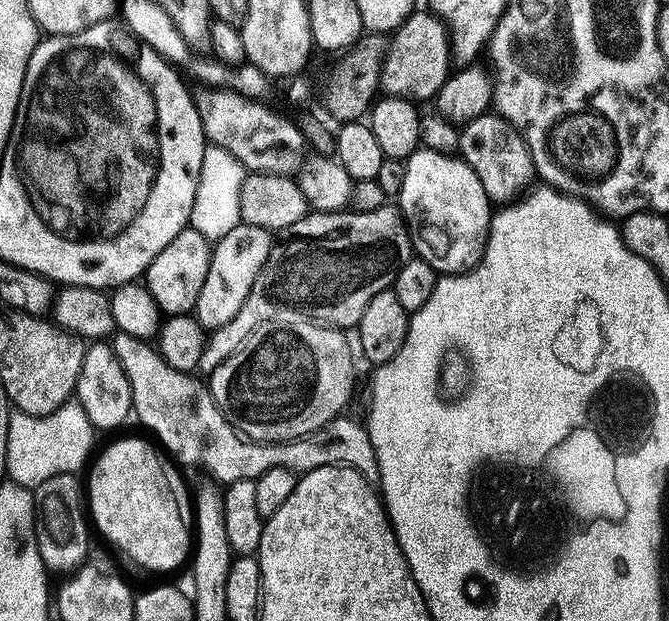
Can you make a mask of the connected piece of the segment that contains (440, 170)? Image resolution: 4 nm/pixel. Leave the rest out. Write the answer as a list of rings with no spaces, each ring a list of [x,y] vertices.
[[[417,148],[406,161],[406,182],[402,184],[398,208],[407,221],[410,242],[412,238],[412,248],[416,251],[413,253],[425,260],[436,273],[459,274],[480,263],[488,245],[488,229],[492,227],[494,208],[477,174],[464,159],[446,152],[435,152],[433,148]]]

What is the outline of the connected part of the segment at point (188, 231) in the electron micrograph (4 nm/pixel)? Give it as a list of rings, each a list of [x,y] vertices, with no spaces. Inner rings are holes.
[[[191,226],[183,228],[150,262],[146,273],[146,287],[152,295],[161,313],[171,316],[183,316],[191,313],[198,302],[198,294],[202,294],[202,286],[206,282],[206,270],[210,270],[210,258],[212,257],[213,245],[202,234],[198,234]]]

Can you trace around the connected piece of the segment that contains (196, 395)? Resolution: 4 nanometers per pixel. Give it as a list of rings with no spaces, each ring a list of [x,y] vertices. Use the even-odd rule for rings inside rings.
[[[117,331],[112,338],[113,352],[130,382],[135,417],[157,437],[154,438],[159,445],[164,446],[177,463],[182,466],[199,465],[226,486],[234,481],[256,480],[268,469],[286,468],[303,474],[336,464],[362,473],[370,484],[379,483],[377,455],[374,454],[368,431],[361,423],[349,421],[346,416],[337,417],[333,430],[338,440],[330,442],[316,440],[320,438],[312,436],[283,444],[249,441],[225,418],[205,383],[199,385],[194,376],[169,367],[157,349],[148,344],[151,343],[122,331]]]

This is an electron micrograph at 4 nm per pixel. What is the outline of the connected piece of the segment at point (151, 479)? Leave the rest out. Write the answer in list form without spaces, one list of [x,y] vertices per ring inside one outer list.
[[[124,436],[121,440],[106,445],[101,450],[100,457],[96,456],[91,461],[92,473],[88,476],[88,484],[86,480],[86,504],[91,519],[94,524],[96,519],[101,534],[110,543],[117,544],[134,563],[141,564],[152,572],[172,572],[184,559],[185,563],[193,551],[194,508],[191,503],[184,504],[184,496],[180,493],[184,484],[176,473],[177,465],[171,459],[163,460],[156,453],[157,445],[152,444],[147,444],[136,436]]]

